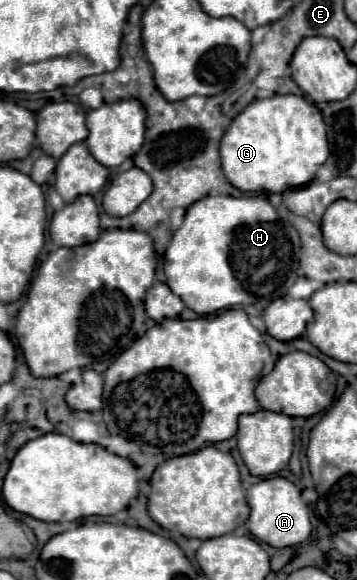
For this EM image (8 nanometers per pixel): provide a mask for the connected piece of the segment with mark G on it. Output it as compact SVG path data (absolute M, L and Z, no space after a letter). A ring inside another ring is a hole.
M274 95L270 99L252 101L240 115L234 117L220 141L222 171L226 179L244 193L282 193L292 187L302 187L314 181L318 167L328 159L330 148L326 125L316 105L300 95Z

